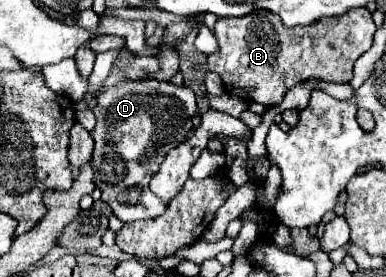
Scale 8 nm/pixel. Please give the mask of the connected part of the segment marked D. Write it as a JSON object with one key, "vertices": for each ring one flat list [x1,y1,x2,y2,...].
{"vertices":[[128,79,106,87,106,91,98,95,98,105,92,111,96,115,96,127,90,131,96,143,92,167,94,185,102,191,102,201,106,201,124,223,162,215,166,203,150,191,148,183,160,169,168,151,194,129,192,117,198,113,194,91,186,85,176,87,168,81]]}

